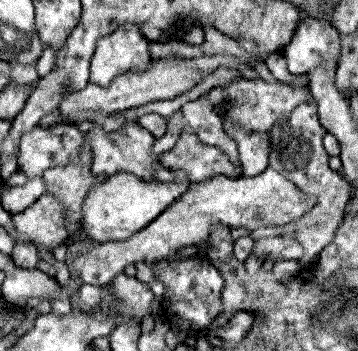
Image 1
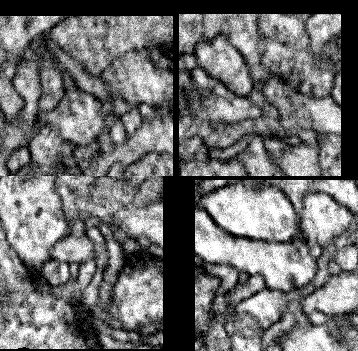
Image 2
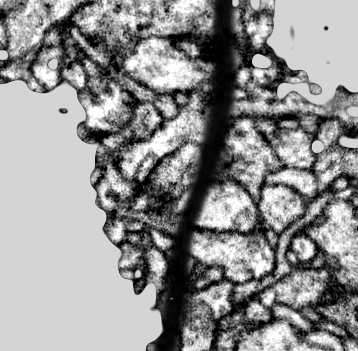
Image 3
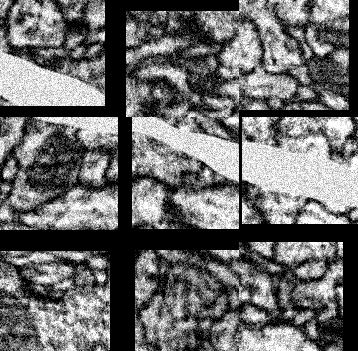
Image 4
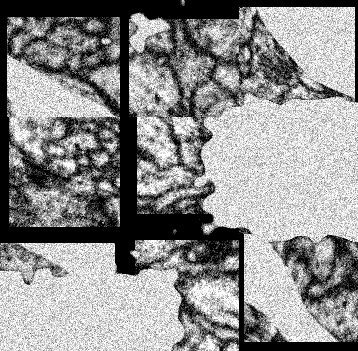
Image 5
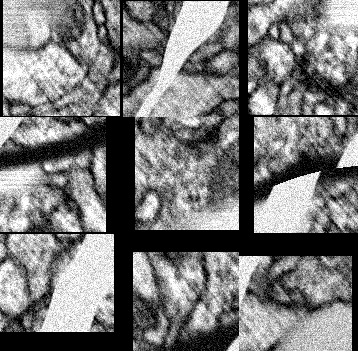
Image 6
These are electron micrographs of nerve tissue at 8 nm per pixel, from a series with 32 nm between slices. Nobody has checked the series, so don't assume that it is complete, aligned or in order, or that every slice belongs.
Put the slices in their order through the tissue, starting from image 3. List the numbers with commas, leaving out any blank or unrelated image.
3, 2, 5, 1, 6, 4

